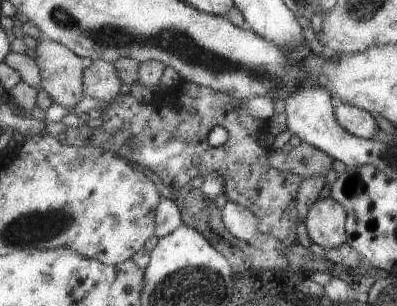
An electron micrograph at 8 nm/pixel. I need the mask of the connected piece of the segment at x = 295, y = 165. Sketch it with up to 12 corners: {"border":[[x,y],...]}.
{"border":[[301,142],[289,153],[273,147],[270,165],[303,179],[324,177],[334,158]]}

